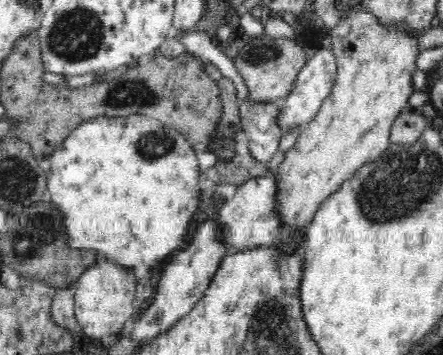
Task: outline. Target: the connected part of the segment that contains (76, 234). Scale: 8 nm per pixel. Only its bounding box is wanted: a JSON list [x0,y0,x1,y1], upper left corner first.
[47,115,202,267]

